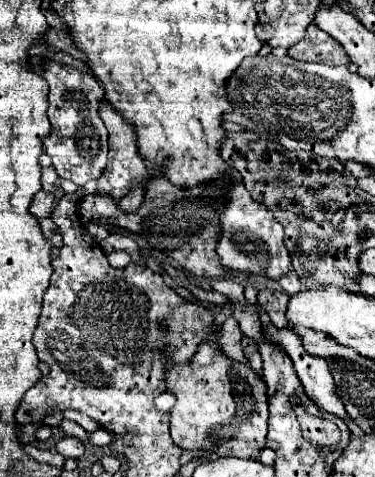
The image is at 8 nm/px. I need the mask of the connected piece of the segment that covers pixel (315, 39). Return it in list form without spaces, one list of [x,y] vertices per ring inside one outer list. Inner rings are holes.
[[[308,26],[302,42],[292,46],[288,54],[296,60],[324,62],[328,66],[348,66],[350,64],[350,58],[344,52],[344,48],[336,40],[332,40],[328,34],[318,30],[316,26]]]

